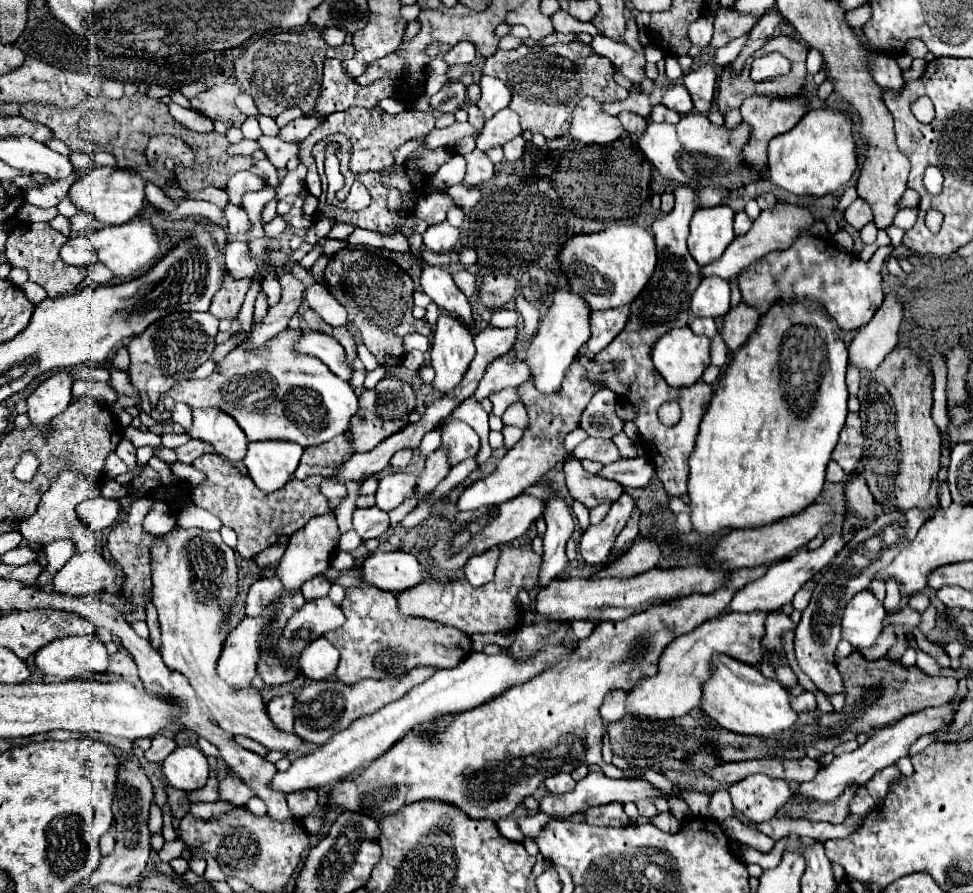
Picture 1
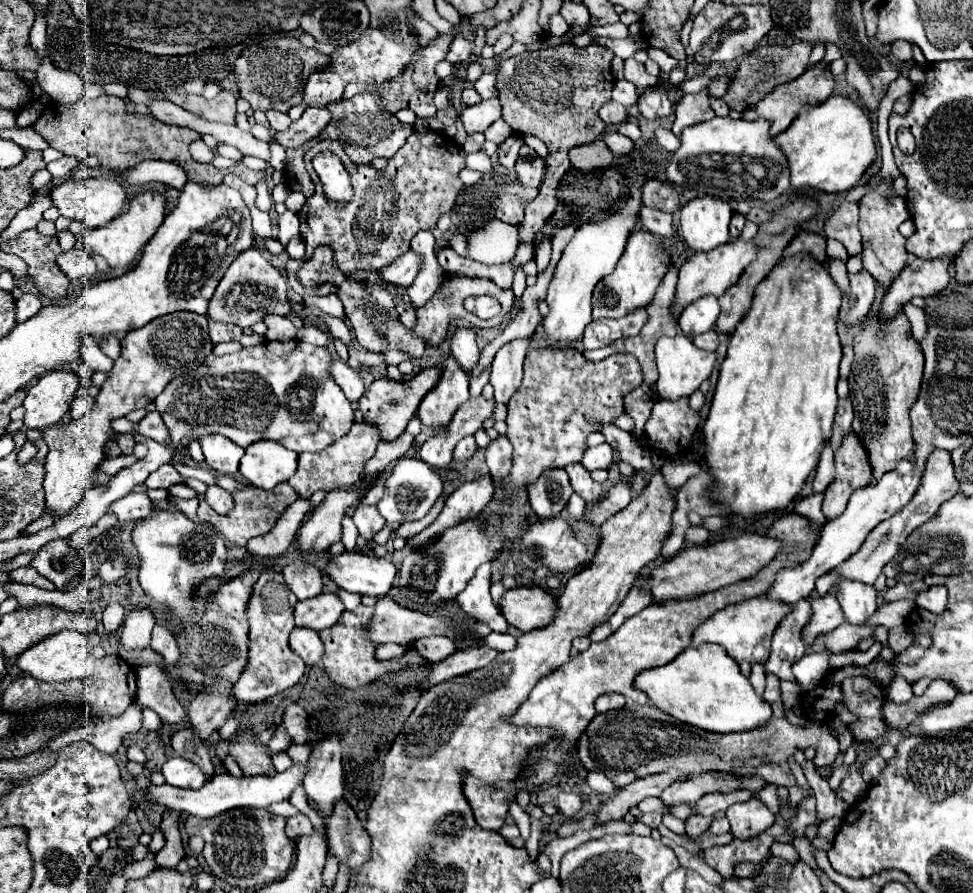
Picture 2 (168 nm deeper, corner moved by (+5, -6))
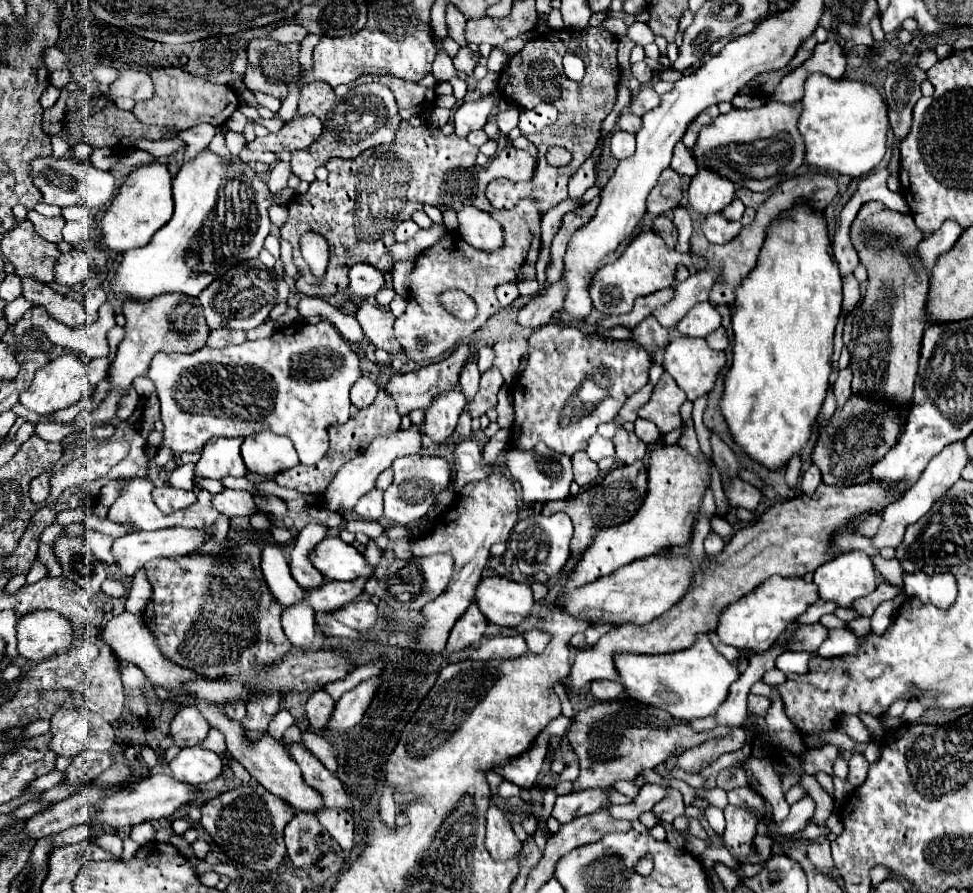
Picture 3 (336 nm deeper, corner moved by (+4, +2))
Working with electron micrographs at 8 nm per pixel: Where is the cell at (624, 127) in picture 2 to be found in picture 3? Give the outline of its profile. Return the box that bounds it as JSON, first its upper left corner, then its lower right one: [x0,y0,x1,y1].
[617,111,641,133]

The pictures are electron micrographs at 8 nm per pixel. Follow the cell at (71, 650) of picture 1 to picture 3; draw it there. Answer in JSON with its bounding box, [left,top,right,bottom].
[17,611,75,661]

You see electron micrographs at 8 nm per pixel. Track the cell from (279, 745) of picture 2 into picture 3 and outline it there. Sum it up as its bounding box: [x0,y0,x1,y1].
[303,731,337,773]

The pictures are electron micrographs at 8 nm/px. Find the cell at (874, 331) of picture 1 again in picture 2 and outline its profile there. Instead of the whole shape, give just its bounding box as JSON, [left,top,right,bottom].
[880,257,950,323]

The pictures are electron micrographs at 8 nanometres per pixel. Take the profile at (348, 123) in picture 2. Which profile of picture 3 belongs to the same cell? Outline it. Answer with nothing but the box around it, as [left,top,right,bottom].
[291,81,401,183]

